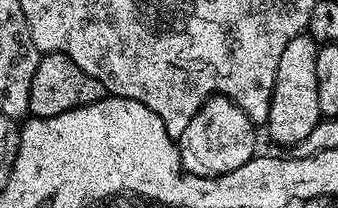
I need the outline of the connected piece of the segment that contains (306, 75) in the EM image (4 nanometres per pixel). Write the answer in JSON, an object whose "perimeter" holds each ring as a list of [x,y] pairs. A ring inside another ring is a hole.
{"perimeter":[[[311,35],[295,36],[282,50],[282,59],[278,62],[278,78],[274,82],[274,94],[270,98],[270,114],[266,131],[276,144],[295,146],[318,126],[322,119],[318,106],[318,44]]]}

